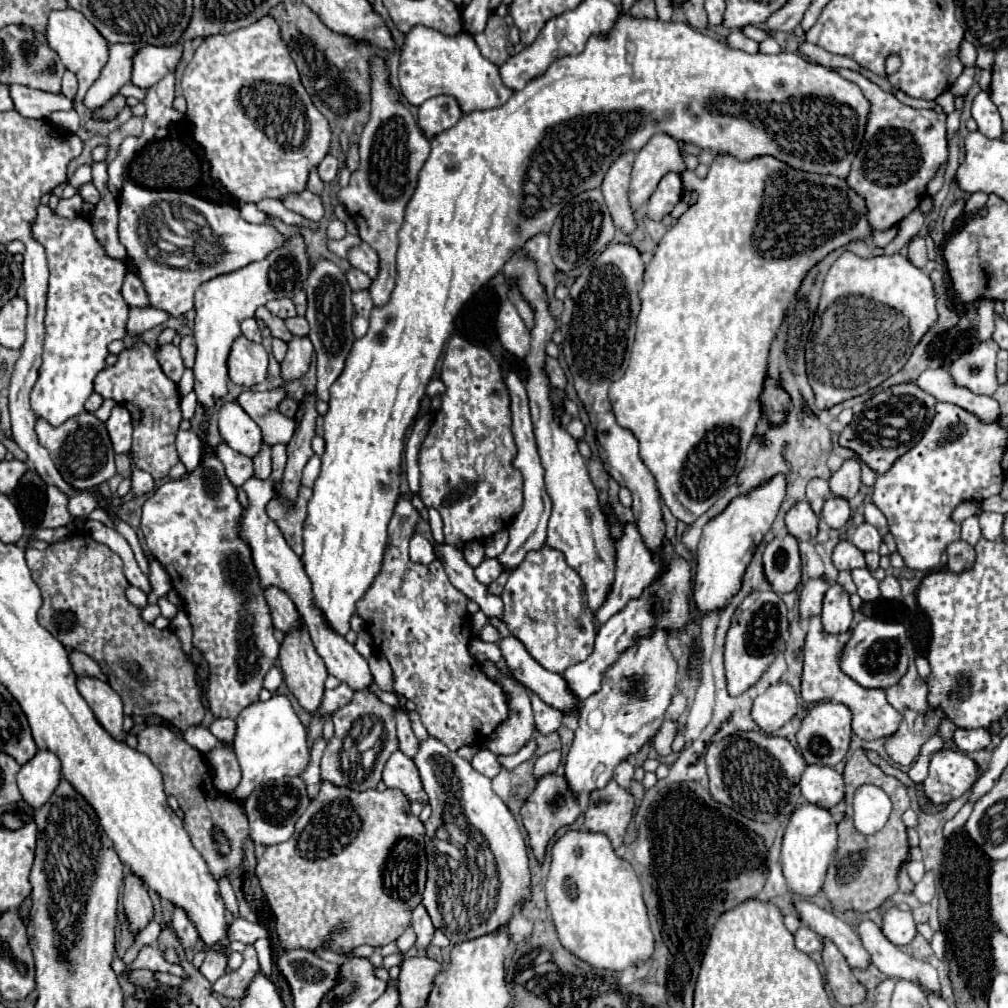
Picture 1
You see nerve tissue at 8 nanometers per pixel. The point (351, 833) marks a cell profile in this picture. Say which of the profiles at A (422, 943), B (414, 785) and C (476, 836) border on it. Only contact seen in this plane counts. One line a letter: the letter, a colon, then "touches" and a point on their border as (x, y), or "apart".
A: touches (412, 912)
B: touches (402, 791)
C: touches (427, 861)

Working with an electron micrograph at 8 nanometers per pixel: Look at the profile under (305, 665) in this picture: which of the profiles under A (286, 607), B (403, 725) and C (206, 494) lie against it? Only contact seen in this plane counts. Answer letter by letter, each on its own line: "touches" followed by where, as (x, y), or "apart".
A: touches (293, 630)
B: apart
C: touches (278, 654)

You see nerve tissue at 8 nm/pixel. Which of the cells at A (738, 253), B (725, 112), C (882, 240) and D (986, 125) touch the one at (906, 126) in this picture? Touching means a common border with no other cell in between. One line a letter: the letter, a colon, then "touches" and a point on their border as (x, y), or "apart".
A: touches (864, 201)
B: touches (868, 114)
C: touches (885, 229)
D: apart

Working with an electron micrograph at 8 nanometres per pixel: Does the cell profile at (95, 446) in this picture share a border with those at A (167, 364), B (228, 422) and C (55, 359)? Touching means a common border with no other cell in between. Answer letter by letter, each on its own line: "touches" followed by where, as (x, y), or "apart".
A: apart
B: apart
C: touches (62, 422)

